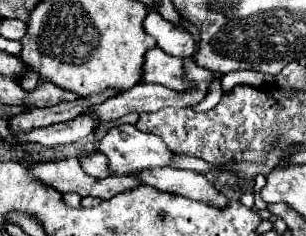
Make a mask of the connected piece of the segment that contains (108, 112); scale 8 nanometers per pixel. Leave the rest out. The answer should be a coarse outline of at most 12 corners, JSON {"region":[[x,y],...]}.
{"region":[[187,61],[191,93],[139,83],[91,107],[101,123],[163,107],[195,107],[213,73]]}

